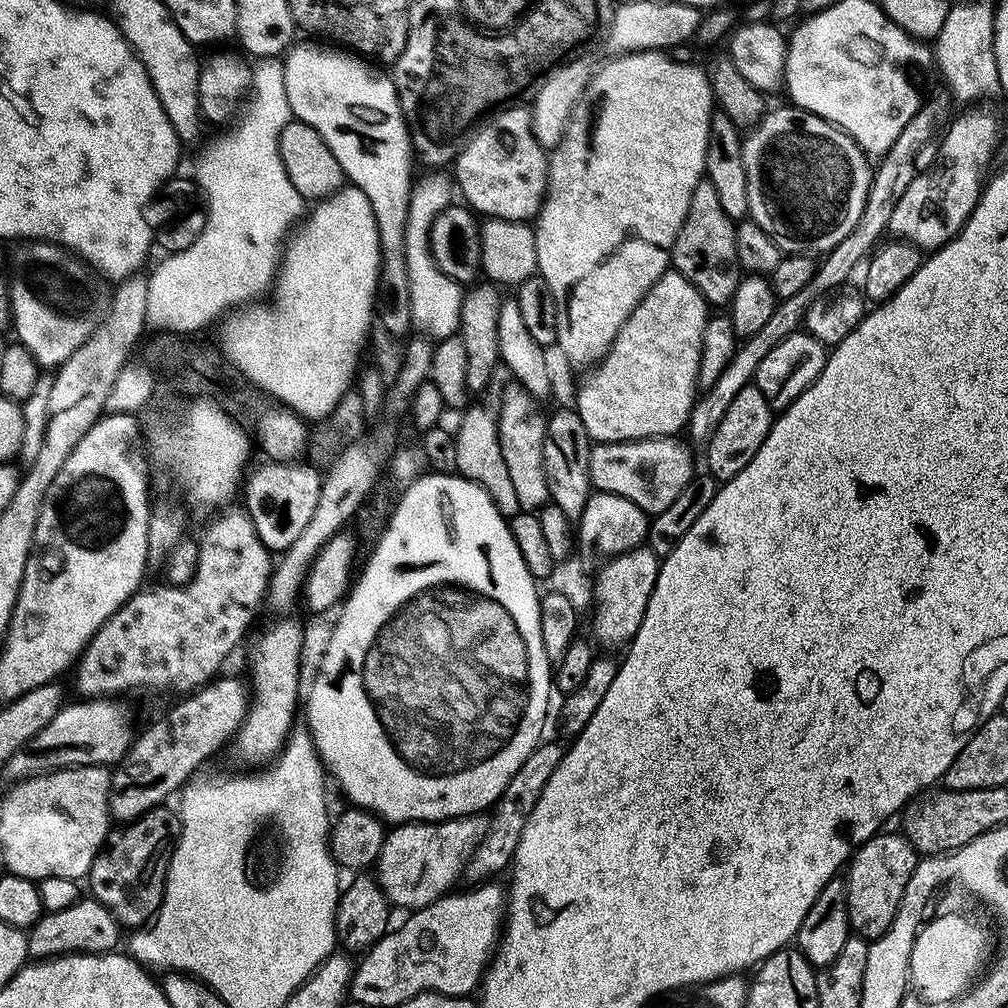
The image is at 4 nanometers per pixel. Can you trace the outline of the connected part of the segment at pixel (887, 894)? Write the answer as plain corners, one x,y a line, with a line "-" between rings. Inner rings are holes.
881,831
853,851
847,865
844,894
848,907
848,927
855,935
869,942
888,932
898,914
898,906
904,897
906,882
914,874
918,853
899,831

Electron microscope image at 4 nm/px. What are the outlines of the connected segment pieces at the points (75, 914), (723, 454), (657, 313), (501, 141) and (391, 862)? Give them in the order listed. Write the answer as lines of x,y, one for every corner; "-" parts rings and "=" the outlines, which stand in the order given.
81,898
75,900
66,910
57,912
45,911
39,922
27,929
28,950
33,957
47,958
70,952
86,954
104,954
113,951
120,940
121,925
97,900
=
752,382
745,385
734,396
734,400
730,402
724,416
713,428
712,435
706,442
707,473
719,483
736,477
761,449
762,442
772,428
773,419
774,410
766,402
766,398
762,398
762,390
758,390
=
675,270
664,272
662,278
658,278
658,282
654,282
654,286
650,286
650,290
638,302
638,306
630,314
630,318
626,318
622,330
612,344
612,349
609,350
599,367
587,373
587,376
589,375
588,381
576,392
574,407
582,418
582,426
586,426
586,434
589,440
601,444
623,444
625,440
650,440
657,436
675,437
680,434
680,431
681,433
685,431
692,407
698,399
696,379
698,378
698,366
700,365
700,355
702,354
702,334
704,333
704,327
708,325
709,319
710,305
708,301
689,280
682,278
680,272
=
524,106
505,107
491,118
485,119
467,137
464,147
461,148
459,156
454,161
454,169
456,168
454,180
458,185
459,195
460,192
464,195
463,203
473,213
494,220
532,222
540,215
540,207
544,204
544,194
548,191
549,159
549,153
541,148
536,137
532,135
531,111
=
471,815
471,816
459,816
450,820
442,820
442,821
425,821
418,824
399,824
395,825
384,837
384,842
382,846
382,851
379,854
379,858
376,860
374,865
374,872
376,875
376,879
380,884
380,888
383,889
386,894
388,901
391,905
396,905
402,908
408,908
404,910
416,911
419,908
427,908
434,901
441,898
441,896
445,895
451,888
449,888
454,880
459,878
461,872
463,871
464,865
471,859
472,852
475,850
477,845
479,844
479,840
482,839
488,830
488,820
485,815

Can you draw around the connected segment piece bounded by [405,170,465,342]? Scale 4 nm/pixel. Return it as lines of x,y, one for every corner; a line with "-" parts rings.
428,170
425,176
415,181
409,194
409,212
405,222
405,258
408,260
409,292
414,300
422,298
423,335
439,342
457,335
460,328
461,310
464,300
463,285
442,274
442,270
434,262
430,246
430,230
434,226
434,218
442,214
453,203
454,180
444,170

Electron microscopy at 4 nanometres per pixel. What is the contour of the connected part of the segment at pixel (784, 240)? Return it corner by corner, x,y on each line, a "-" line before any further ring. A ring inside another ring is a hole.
787,107
765,111
760,123
741,141
748,216
771,238
781,253
829,252
858,226
868,200
874,168
852,136
818,118
818,114
810,114
804,108

